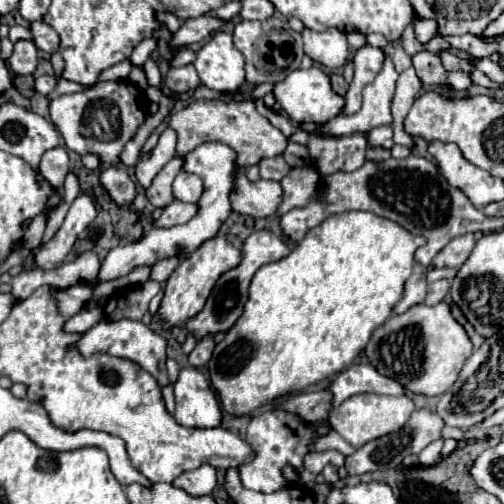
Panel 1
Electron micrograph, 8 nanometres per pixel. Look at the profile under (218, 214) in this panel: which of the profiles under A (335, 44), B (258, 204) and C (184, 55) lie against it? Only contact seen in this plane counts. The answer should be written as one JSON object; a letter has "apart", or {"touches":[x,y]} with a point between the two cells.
{"A":"apart","B":{"touches":[231,190]},"C":"apart"}

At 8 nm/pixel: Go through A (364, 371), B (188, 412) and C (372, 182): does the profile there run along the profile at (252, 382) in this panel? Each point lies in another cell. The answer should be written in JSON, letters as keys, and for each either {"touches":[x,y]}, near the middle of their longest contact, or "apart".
{"A":{"touches":[344,368]},"B":{"touches":[216,394]},"C":{"touches":[376,215]}}

